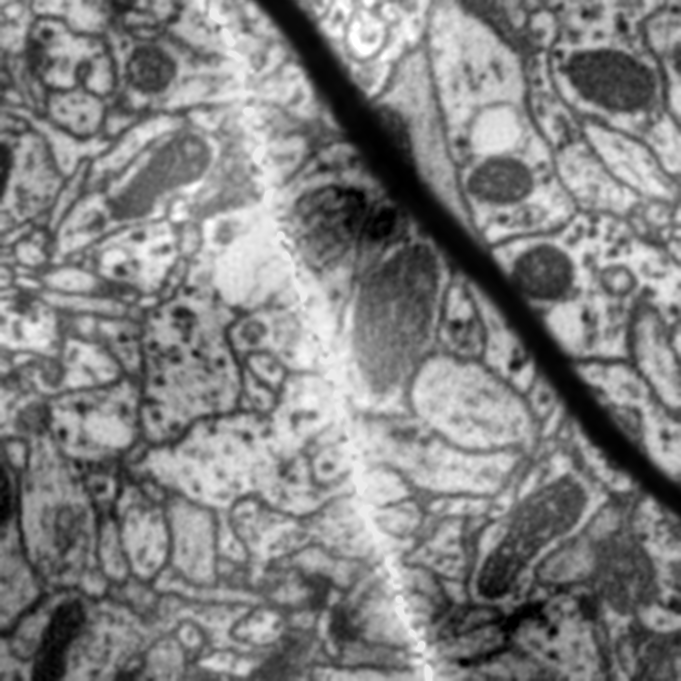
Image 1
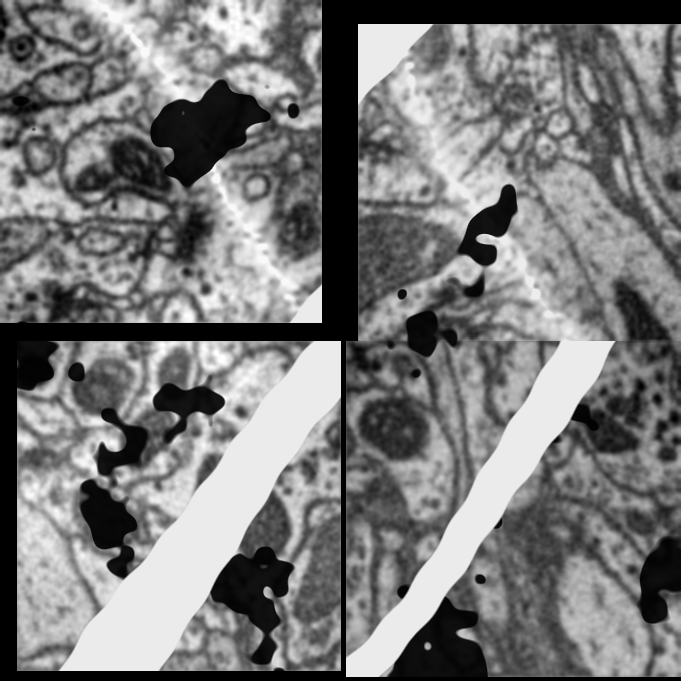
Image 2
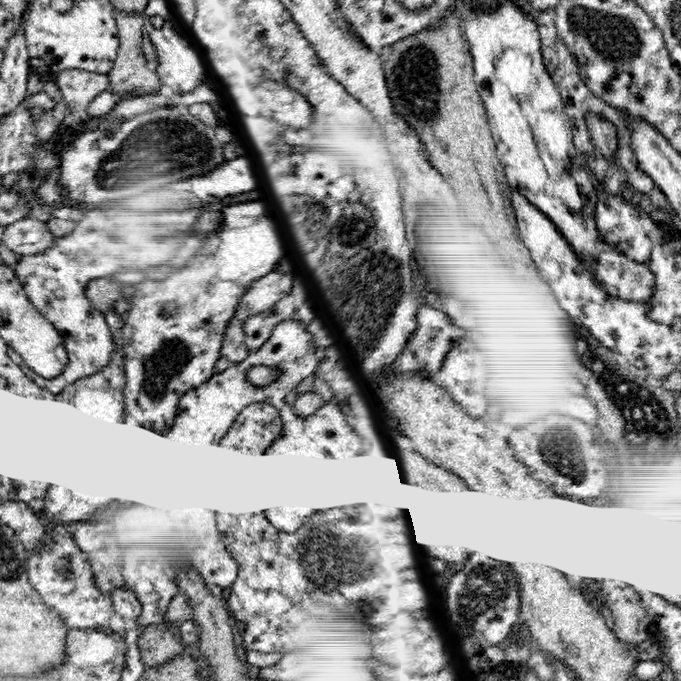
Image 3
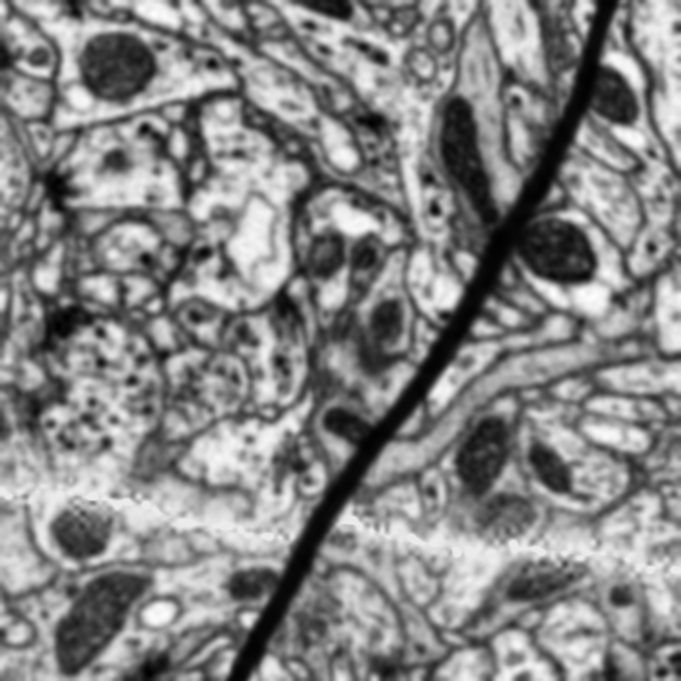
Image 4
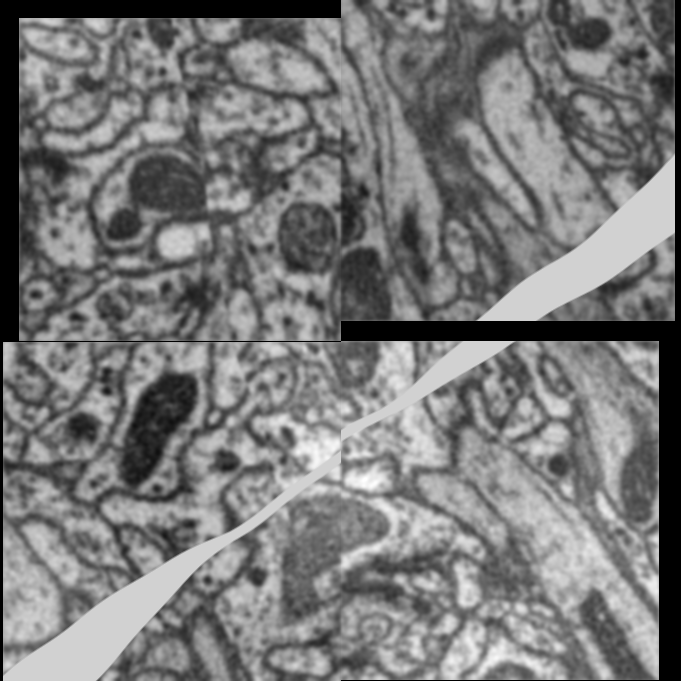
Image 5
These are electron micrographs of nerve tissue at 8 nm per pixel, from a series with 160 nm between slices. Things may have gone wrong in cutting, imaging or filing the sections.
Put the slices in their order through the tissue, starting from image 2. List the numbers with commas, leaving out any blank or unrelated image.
2, 5, 3, 1, 4

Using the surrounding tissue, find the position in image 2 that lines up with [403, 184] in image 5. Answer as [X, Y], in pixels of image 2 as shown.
[392, 566]

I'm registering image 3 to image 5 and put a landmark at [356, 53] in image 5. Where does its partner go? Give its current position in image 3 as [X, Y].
[356, 82]

